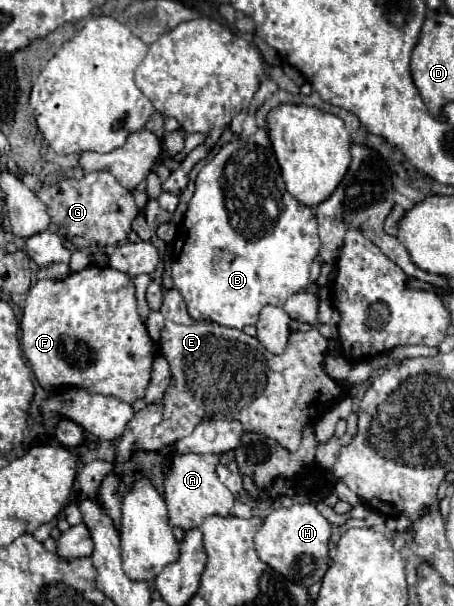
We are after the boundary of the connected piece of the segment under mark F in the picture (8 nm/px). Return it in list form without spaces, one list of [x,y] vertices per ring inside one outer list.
[[[86,267],[60,281],[36,281],[22,309],[20,329],[24,355],[46,391],[62,385],[84,387],[128,405],[146,395],[154,341],[136,311],[134,283],[128,275],[110,267]]]

